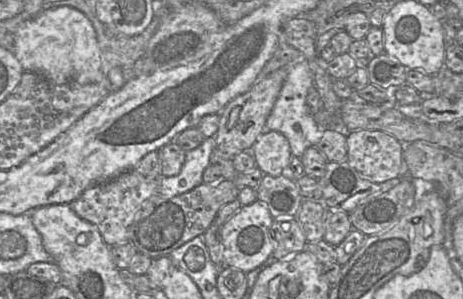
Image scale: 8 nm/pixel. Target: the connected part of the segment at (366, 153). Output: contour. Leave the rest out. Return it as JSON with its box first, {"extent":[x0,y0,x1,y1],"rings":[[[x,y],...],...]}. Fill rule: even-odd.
{"extent":[346,130,402,183],"rings":[[[355,130],[346,136],[347,162],[365,180],[374,183],[400,177],[402,145],[380,130]]]}

